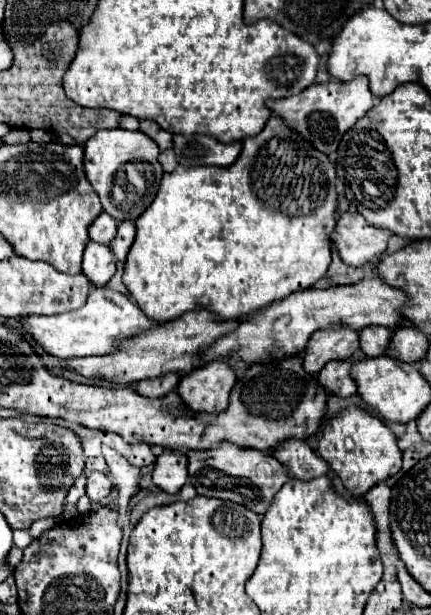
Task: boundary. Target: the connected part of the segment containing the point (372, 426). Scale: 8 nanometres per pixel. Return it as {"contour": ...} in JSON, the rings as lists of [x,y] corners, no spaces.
{"contour":[[[349,405],[339,415],[329,419],[319,441],[321,457],[331,465],[345,489],[353,497],[363,497],[373,485],[385,481],[401,469],[401,451],[393,431],[375,415],[357,405]]]}

